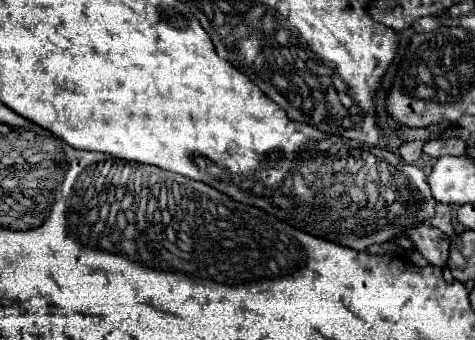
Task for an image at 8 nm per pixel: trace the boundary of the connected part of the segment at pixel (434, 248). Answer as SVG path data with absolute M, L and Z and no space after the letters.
M421 225L421 229L413 229L413 233L409 233L409 239L431 265L439 267L441 271L447 267L451 241L443 231L431 225Z

